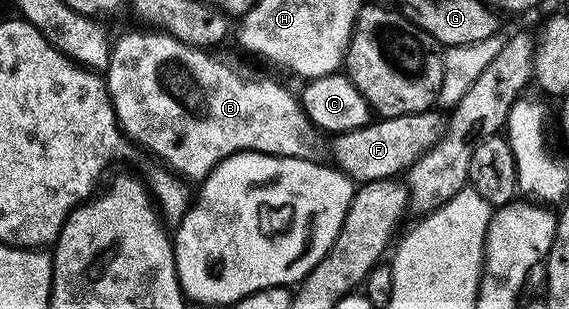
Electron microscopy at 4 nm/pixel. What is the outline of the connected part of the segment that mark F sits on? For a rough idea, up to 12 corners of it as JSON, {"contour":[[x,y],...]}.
{"contour":[[446,114],[370,120],[332,138],[354,183],[400,178],[441,141]]}

